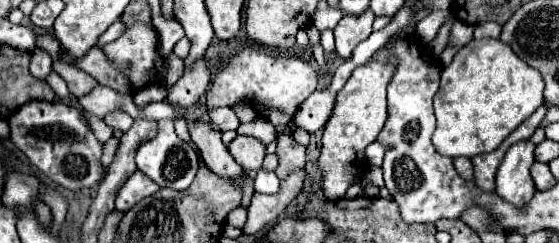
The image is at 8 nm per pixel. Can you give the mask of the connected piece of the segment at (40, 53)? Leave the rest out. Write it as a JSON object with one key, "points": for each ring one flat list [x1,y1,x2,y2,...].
{"points":[[34,48,32,50,32,60,30,60,30,72,36,78,44,80,50,70,52,70,52,56,42,48]]}

